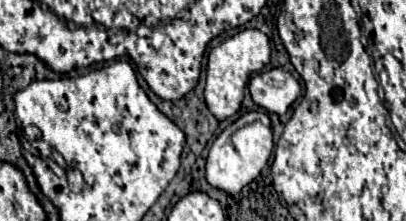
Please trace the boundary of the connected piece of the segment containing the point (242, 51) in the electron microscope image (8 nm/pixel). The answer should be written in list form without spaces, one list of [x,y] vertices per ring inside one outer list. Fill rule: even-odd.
[[[244,29],[238,35],[226,39],[218,47],[214,47],[208,55],[208,69],[206,69],[206,87],[204,87],[204,99],[210,109],[210,113],[224,121],[238,113],[244,97],[246,83],[252,73],[262,71],[270,63],[270,41],[268,37],[258,29]]]

